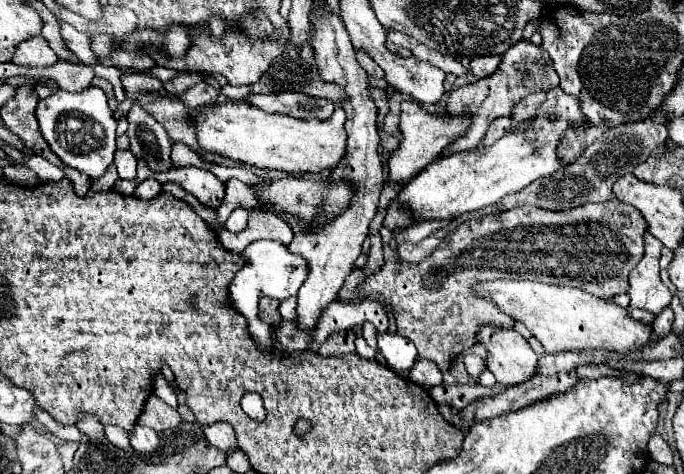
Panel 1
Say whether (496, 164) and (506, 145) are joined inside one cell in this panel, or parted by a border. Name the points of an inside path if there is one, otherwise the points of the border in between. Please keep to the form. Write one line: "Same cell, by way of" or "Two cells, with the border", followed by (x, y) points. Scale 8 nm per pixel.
Same cell, by way of (504, 155)

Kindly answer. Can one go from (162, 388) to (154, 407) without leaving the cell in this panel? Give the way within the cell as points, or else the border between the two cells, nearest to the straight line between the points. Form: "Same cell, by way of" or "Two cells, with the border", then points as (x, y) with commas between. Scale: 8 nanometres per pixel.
Two cells, with the border (153, 392), (156, 394), (156, 397), (162, 399), (164, 403), (167, 403), (168, 405), (170, 405), (170, 407), (179, 410)

